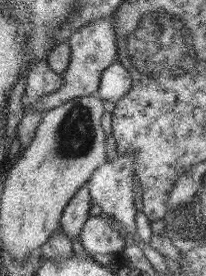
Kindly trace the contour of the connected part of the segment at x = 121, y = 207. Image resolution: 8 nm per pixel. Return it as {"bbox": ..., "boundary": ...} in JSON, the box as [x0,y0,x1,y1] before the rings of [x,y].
{"bbox":[85,155,136,236],"boundary":[[[118,155],[117,160],[106,160],[98,167],[85,185],[88,187],[91,204],[98,205],[104,213],[113,216],[117,221],[123,223],[128,234],[136,236],[136,215],[135,196],[133,193],[133,182],[131,176],[136,175],[134,168],[134,157],[130,155]]]}

